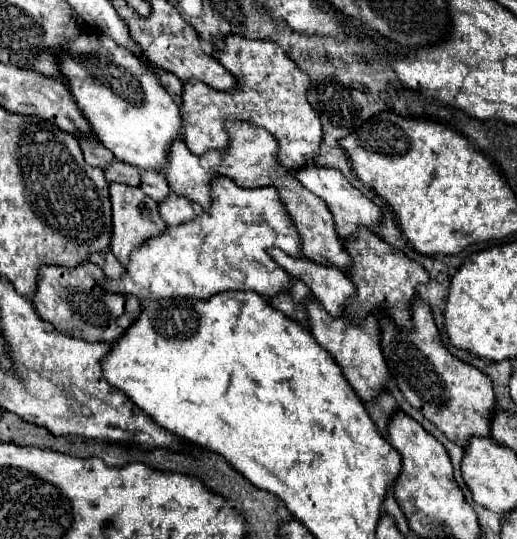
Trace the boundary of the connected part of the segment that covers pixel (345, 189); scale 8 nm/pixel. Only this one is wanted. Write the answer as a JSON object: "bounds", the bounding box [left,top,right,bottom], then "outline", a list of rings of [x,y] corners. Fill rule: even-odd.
{"bounds":[294,166,382,238],"outline":[[[310,166],[310,168],[304,168],[302,172],[296,172],[294,174],[302,186],[306,186],[310,192],[314,192],[316,196],[320,196],[330,212],[334,214],[334,222],[336,222],[336,232],[340,238],[350,238],[350,236],[356,236],[356,232],[362,228],[368,228],[370,232],[378,232],[380,226],[382,226],[382,210],[372,202],[368,200],[358,188],[354,188],[346,176],[338,170],[332,170],[332,168],[322,168],[322,166]]]}

